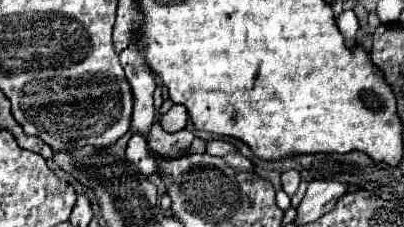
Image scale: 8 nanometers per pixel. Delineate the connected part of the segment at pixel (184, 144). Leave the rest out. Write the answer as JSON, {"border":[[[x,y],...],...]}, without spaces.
{"border":[[[154,123],[152,131],[150,131],[150,143],[148,145],[160,155],[168,155],[172,159],[178,159],[182,155],[188,155],[188,149],[190,149],[194,137],[196,135],[188,129],[182,129],[178,133],[168,133],[160,127],[160,123]]]}

